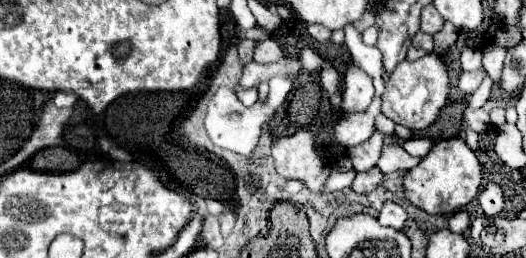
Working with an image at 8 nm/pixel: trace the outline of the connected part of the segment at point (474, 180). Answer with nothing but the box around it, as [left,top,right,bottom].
[403,138,481,214]

